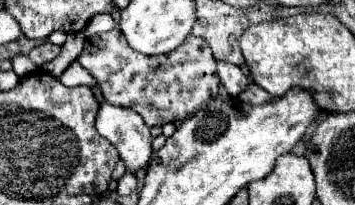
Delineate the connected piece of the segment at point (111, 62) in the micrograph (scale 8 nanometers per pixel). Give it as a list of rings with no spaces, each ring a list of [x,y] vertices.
[[[120,30],[100,34],[98,40],[86,40],[78,62],[96,78],[104,100],[114,106],[136,110],[148,126],[182,122],[200,106],[218,96],[220,80],[216,60],[202,38],[188,36],[176,50],[158,56],[142,56],[130,48]]]

